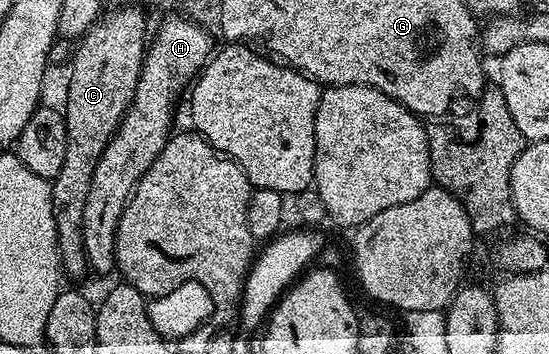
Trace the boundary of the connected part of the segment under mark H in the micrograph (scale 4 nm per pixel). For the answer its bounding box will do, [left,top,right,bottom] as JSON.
[83,16,214,272]

